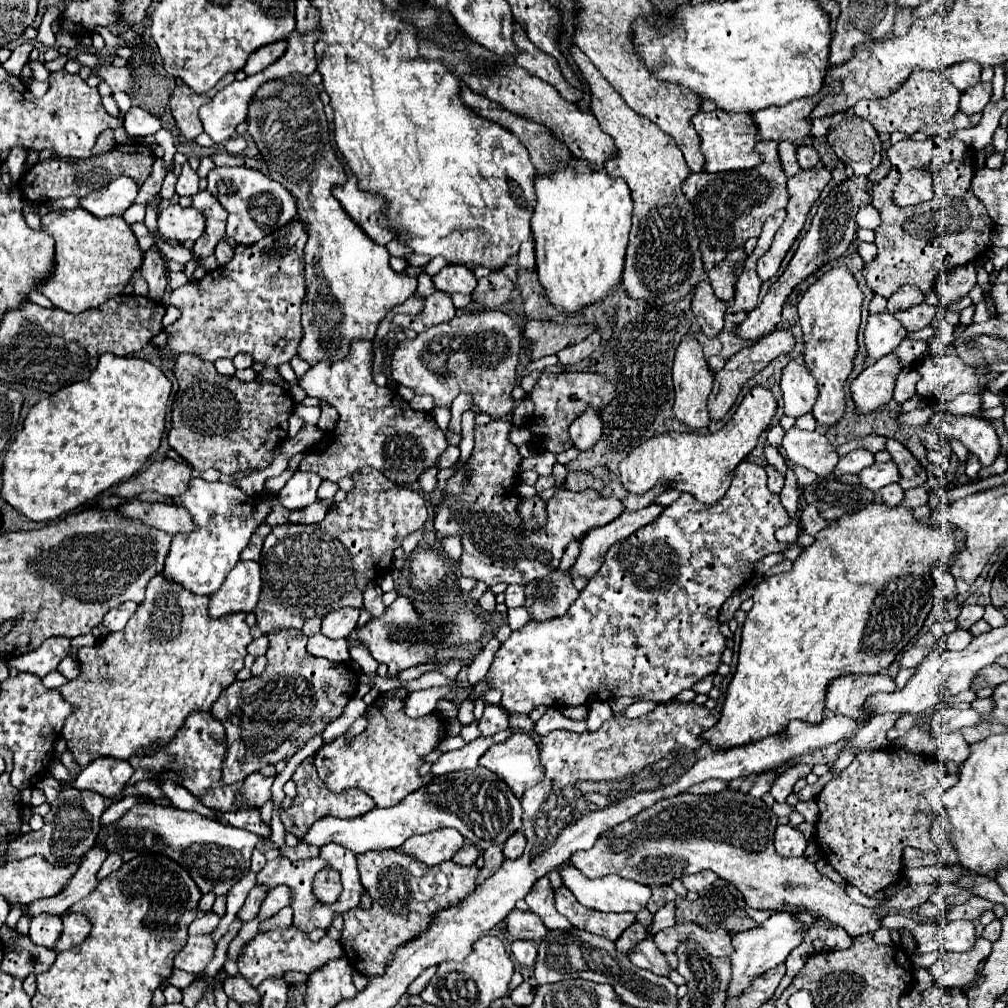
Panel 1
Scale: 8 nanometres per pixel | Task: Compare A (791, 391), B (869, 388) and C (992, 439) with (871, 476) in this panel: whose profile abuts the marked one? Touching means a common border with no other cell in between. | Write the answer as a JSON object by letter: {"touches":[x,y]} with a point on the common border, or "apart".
{"A":"apart","B":"apart","C":"apart"}

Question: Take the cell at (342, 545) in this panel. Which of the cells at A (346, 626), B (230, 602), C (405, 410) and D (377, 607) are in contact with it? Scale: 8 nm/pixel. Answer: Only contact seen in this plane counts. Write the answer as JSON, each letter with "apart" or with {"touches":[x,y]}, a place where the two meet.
{"A":{"touches":[341,609]},"B":{"touches":[261,585]},"C":{"touches":[381,474]},"D":{"touches":[365,591]}}

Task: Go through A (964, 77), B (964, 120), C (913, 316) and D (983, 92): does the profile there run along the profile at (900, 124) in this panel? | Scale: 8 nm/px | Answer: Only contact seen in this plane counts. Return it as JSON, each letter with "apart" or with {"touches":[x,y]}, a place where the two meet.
{"A":{"touches":[950,82]},"B":{"touches":[952,117]},"C":"apart","D":{"touches":[959,100]}}

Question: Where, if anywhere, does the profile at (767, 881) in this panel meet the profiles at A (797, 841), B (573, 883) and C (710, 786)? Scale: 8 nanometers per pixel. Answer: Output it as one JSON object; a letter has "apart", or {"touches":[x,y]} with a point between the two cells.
{"A":{"touches":[777,851]},"B":{"touches":[610,874]},"C":{"touches":[708,793]}}

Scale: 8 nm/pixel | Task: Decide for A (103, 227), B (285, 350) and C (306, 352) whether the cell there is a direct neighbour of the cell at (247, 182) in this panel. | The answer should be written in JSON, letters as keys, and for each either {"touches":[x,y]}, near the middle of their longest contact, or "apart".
{"A":"apart","B":{"touches":[268,234]},"C":{"touches":[288,189]}}

